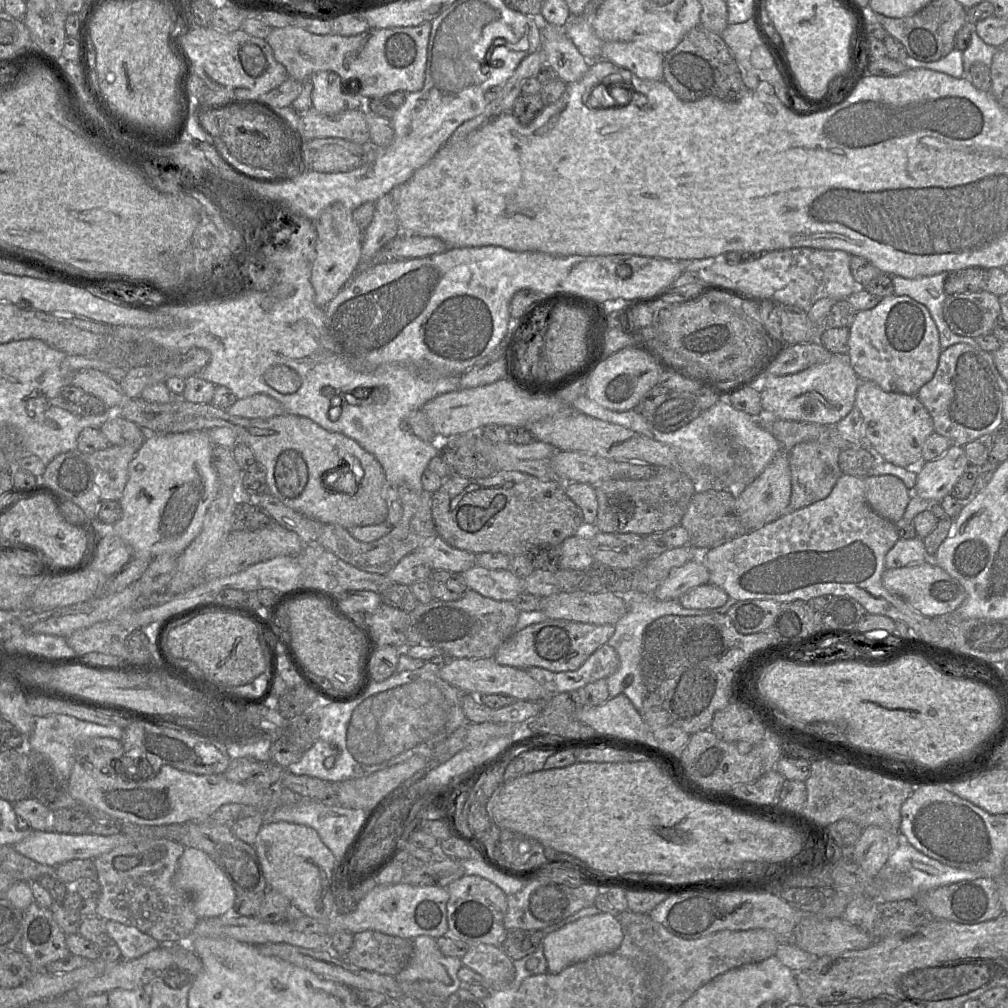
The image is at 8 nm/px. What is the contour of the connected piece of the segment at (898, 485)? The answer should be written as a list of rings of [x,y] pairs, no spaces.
[[[869,476],[865,477],[865,495],[878,515],[896,523],[903,518],[912,491],[896,476]]]

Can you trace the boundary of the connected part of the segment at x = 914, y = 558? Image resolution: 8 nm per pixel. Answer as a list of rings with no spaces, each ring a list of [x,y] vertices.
[[[899,538],[885,556],[885,568],[896,569],[929,560],[923,538]]]

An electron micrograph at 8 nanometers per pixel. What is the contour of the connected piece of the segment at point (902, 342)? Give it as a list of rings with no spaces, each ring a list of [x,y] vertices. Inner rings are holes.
[[[893,294],[882,298],[879,303],[872,309],[857,312],[852,324],[849,327],[848,357],[854,371],[860,380],[874,382],[885,392],[917,395],[919,389],[933,378],[938,366],[941,351],[942,349],[940,347],[938,329],[930,315],[930,312],[923,304],[915,301],[909,296],[897,296]]]

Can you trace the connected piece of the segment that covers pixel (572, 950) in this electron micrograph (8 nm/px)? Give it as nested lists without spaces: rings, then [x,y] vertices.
[[[600,911],[600,913],[571,922],[544,936],[543,948],[548,972],[557,974],[566,967],[594,955],[616,952],[623,941],[623,937],[622,925],[618,917],[610,913]]]

